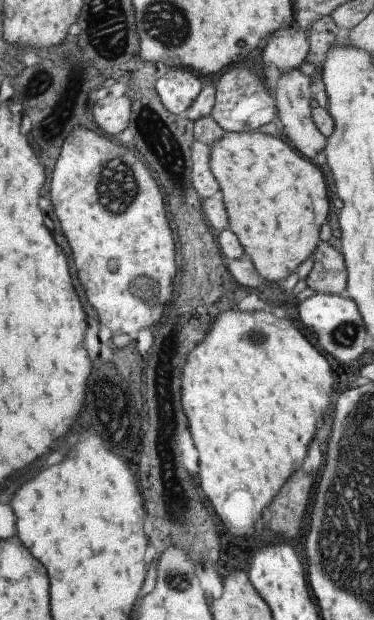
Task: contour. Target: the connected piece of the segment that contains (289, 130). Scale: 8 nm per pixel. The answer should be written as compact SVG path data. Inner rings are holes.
M294 69L285 75L275 74L272 79L274 96L277 97L278 120L282 124L283 134L302 152L306 159L314 159L318 153L323 152L326 139L325 136L312 124L310 120L310 88L308 88L308 78L301 74L298 69Z

